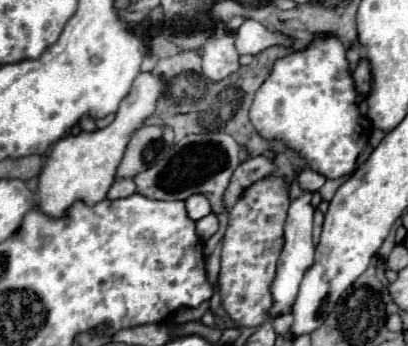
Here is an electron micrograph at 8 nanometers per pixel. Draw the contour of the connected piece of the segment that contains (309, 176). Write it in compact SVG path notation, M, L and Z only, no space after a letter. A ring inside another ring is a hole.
M303 169L303 171L299 171L297 173L297 183L299 183L299 187L303 189L303 191L317 191L323 183L325 183L327 179L325 177L321 177L319 173L315 173L315 171L311 171L311 169Z

